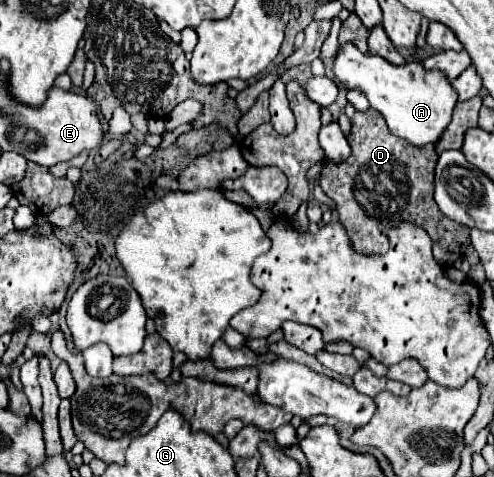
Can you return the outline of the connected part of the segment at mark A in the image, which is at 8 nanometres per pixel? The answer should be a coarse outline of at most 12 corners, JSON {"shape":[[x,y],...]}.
{"shape":[[345,42],[333,74],[389,130],[435,144],[457,92],[421,62],[395,66]]}

